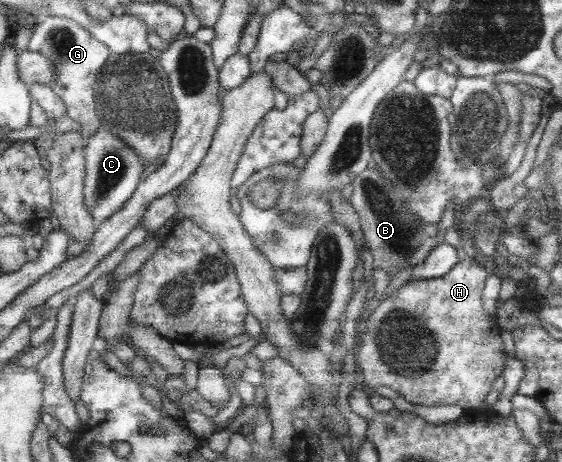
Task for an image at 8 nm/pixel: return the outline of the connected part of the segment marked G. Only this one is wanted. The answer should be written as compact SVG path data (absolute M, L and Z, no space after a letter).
M37 18L34 23L33 35L27 51L50 56L57 64L57 84L51 86L56 95L62 98L67 106L67 120L76 126L84 137L85 144L89 138L102 128L102 121L96 108L96 90L98 74L111 59L111 51L78 23L64 18Z

